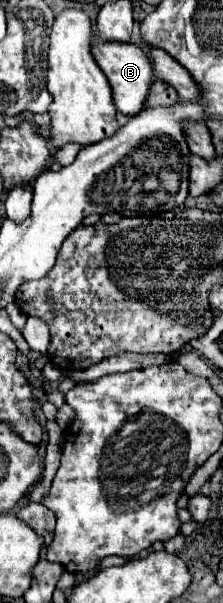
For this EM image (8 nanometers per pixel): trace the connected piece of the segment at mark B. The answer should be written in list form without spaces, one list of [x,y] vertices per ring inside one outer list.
[[[101,39],[93,41],[93,55],[97,65],[103,69],[103,73],[107,75],[111,89],[113,89],[113,103],[117,107],[117,111],[121,111],[127,117],[137,115],[139,111],[143,111],[145,101],[147,101],[147,93],[151,89],[153,83],[153,65],[147,59],[147,55],[143,53],[143,49],[135,43],[103,43]]]

